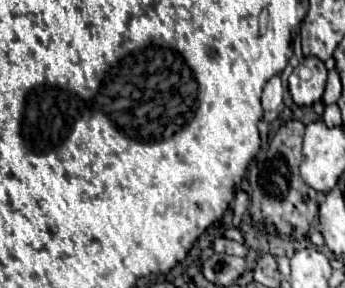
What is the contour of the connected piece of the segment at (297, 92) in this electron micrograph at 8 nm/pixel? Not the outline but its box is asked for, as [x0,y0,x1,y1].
[288,56,328,106]

